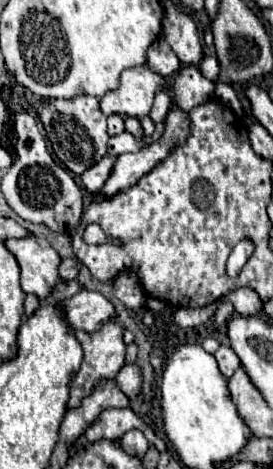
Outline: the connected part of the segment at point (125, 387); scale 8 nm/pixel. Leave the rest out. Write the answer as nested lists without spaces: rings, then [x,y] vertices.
[[[125,365],[125,367],[117,373],[115,383],[117,383],[117,387],[119,387],[129,399],[133,399],[133,397],[139,393],[139,389],[141,389],[141,373],[139,373],[139,367],[137,367],[137,365]]]

